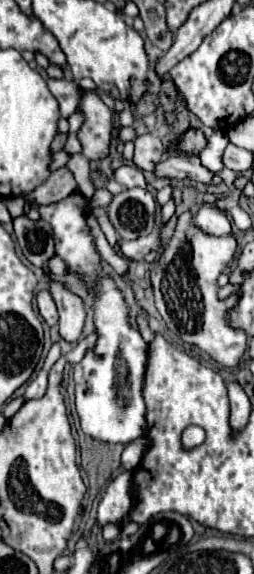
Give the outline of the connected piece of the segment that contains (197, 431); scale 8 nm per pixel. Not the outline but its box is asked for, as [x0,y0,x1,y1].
[182,426,204,448]

